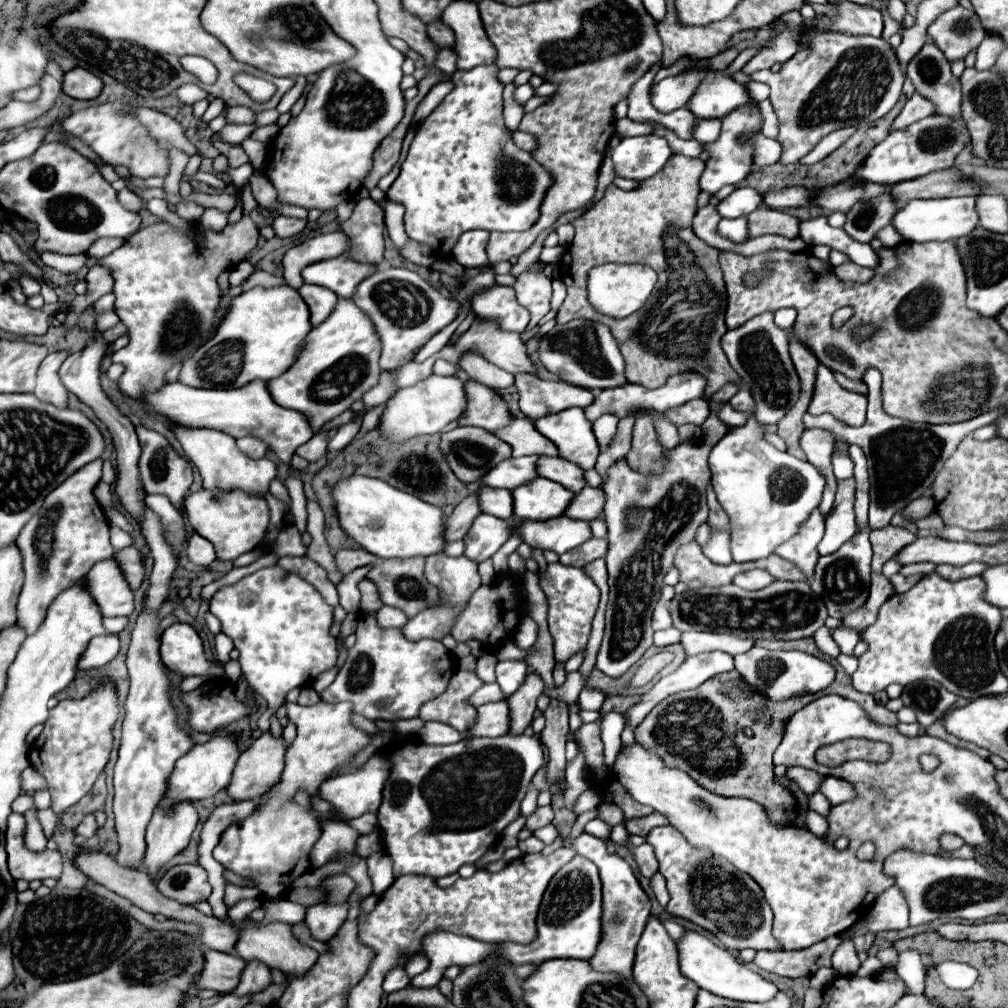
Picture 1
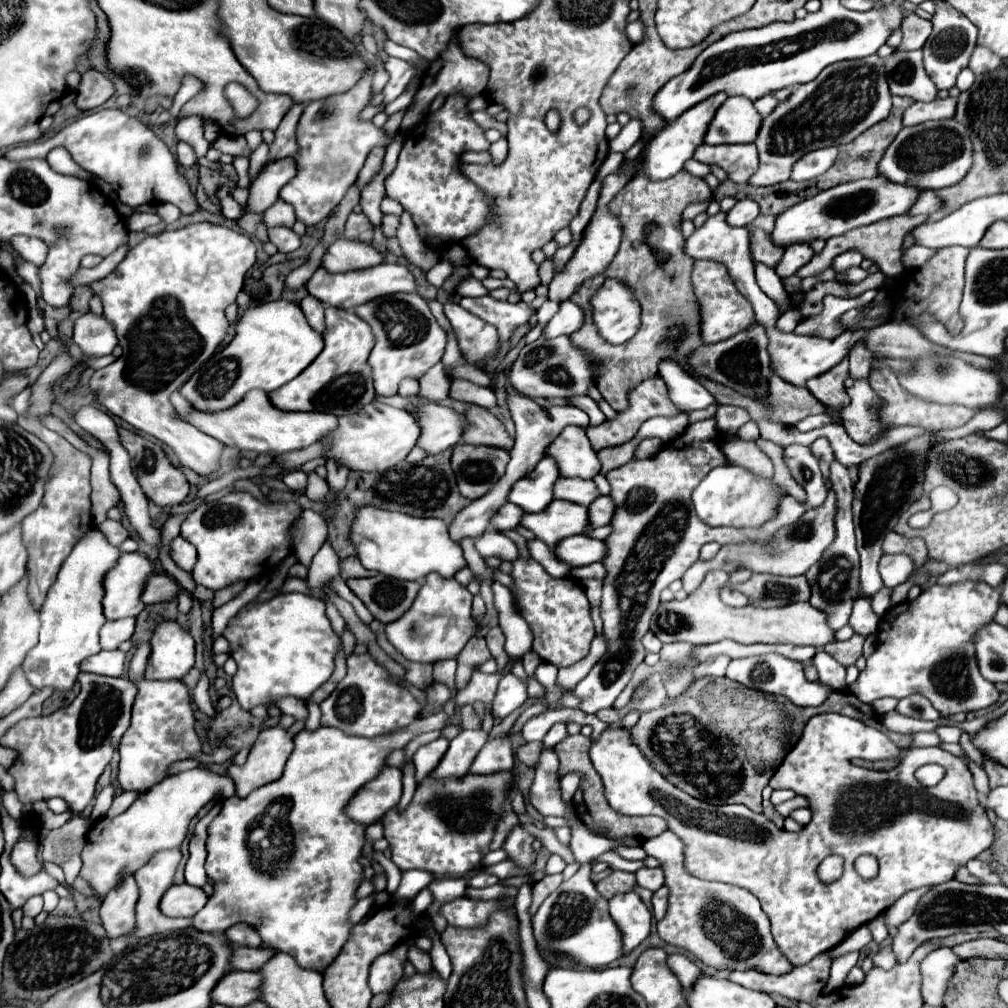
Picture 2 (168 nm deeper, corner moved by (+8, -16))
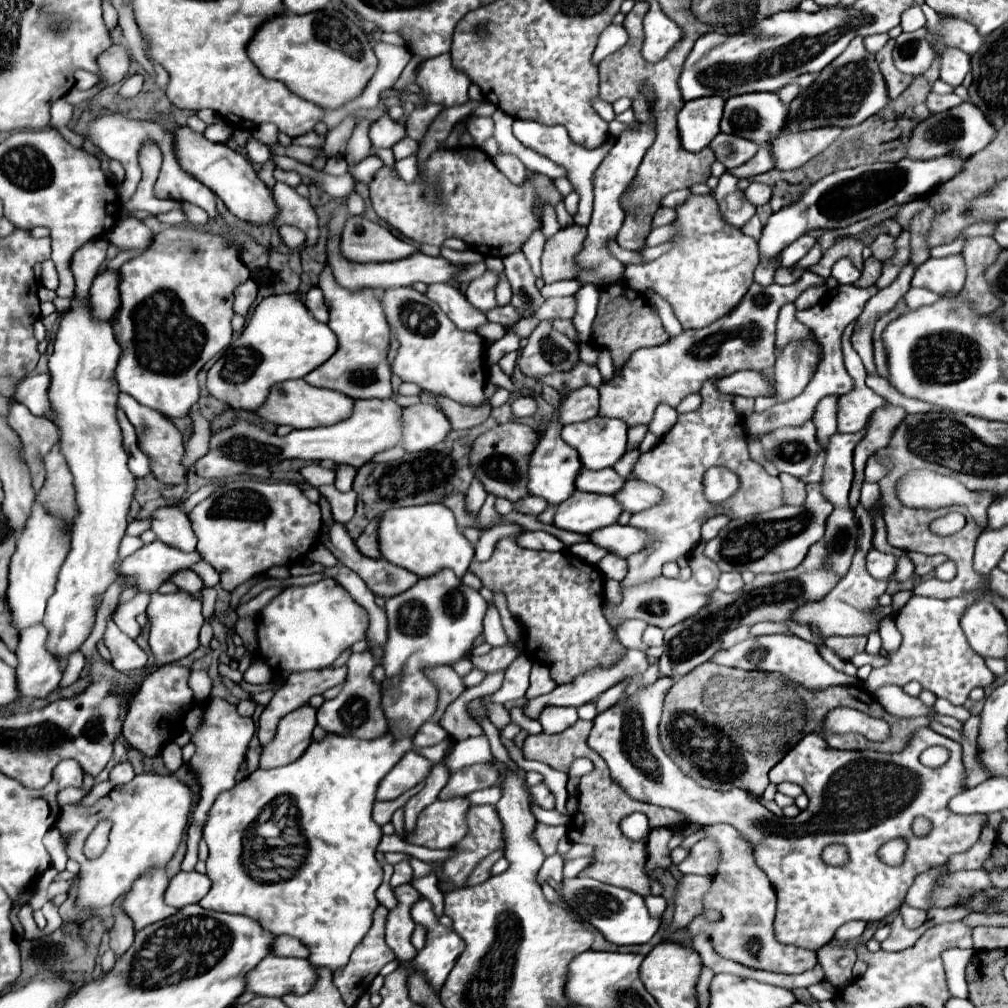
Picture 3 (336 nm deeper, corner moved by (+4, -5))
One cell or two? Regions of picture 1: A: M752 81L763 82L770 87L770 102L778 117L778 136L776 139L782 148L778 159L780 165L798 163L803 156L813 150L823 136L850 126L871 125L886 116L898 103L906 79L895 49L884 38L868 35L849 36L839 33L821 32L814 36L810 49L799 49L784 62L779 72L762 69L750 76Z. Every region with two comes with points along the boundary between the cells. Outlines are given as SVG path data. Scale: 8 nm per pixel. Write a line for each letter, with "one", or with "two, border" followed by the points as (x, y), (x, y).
A: one

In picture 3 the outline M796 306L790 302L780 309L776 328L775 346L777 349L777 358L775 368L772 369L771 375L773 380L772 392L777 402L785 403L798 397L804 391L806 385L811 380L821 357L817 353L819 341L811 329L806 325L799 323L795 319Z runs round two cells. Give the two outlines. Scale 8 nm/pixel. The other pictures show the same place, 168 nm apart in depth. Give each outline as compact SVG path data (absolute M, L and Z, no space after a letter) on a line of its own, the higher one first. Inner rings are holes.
M790 302L780 309L778 316L777 328L776 328L776 341L775 346L777 354L782 353L782 350L787 345L799 343L799 342L811 342L811 344L819 345L819 341L811 329L806 328L806 325L799 323L795 319L796 306Z
M802 341L787 345L777 354L775 368L771 371L772 392L777 402L790 401L804 391L821 363L817 349L818 345Z

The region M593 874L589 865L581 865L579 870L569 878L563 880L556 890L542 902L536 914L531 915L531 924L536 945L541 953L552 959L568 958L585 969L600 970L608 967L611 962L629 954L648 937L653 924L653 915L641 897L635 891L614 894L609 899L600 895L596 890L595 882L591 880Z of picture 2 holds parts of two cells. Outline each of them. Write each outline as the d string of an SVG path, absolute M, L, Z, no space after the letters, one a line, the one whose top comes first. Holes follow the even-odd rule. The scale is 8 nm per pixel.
M581 865L579 870L569 878L563 880L556 890L542 902L536 914L531 915L531 924L536 945L541 953L552 959L568 958L578 966L584 966L585 969L600 970L608 967L611 962L623 956L622 939L617 924L612 921L608 913L608 899L600 895L596 890L595 882L591 880L593 874L589 865Z
M635 891L614 894L608 899L608 913L621 933L623 955L648 937L653 915Z

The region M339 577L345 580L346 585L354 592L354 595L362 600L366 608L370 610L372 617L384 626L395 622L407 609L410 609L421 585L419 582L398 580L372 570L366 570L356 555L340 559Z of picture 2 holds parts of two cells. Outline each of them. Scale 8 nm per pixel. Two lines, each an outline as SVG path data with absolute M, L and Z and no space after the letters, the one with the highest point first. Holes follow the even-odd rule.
M356 555L340 559L339 577L341 577L342 580L350 581L353 578L368 578L375 575L377 575L375 571L366 570L366 568L362 566Z
M377 573L368 578L353 578L346 585L362 600L372 617L385 626L410 609L421 583Z

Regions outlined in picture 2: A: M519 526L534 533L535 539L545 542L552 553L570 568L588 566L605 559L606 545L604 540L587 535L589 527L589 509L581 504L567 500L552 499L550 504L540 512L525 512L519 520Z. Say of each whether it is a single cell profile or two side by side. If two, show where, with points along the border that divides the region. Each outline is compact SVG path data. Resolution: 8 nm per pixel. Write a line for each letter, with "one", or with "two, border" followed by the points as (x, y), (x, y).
A: two, border (585, 533), (569, 535), (560, 539), (551, 547)

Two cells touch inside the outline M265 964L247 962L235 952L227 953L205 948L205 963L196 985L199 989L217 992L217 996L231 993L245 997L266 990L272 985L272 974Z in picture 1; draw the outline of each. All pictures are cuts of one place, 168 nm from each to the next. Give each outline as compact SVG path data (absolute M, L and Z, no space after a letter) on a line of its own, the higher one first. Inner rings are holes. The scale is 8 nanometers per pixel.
M205 948L205 963L196 985L199 989L217 992L217 996L231 993L240 983L246 960L235 952L227 953Z
M258 961L246 963L238 986L231 992L234 997L245 997L266 990L272 985L272 974L265 964Z

